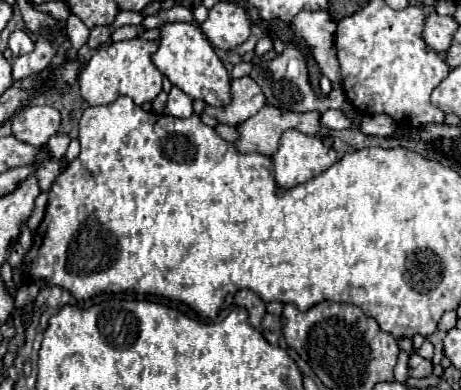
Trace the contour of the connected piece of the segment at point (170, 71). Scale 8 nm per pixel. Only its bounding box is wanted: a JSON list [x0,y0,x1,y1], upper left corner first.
[153,24,231,106]

